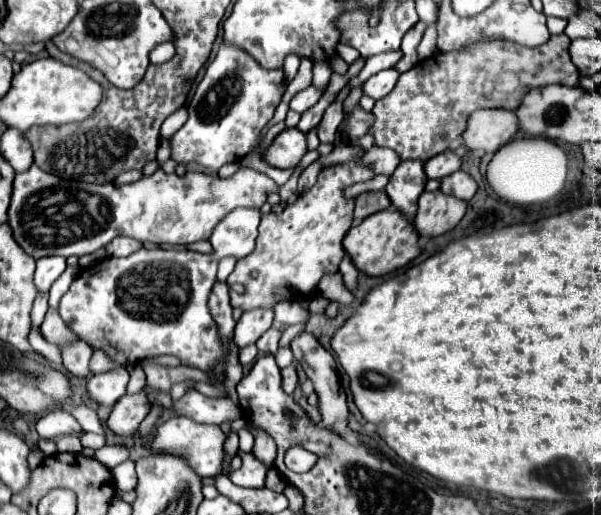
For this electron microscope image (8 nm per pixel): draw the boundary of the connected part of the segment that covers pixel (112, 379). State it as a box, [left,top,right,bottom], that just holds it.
[87,369,129,409]

